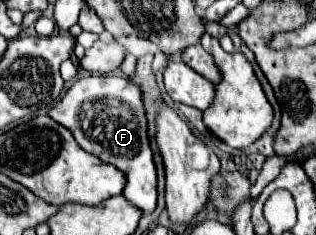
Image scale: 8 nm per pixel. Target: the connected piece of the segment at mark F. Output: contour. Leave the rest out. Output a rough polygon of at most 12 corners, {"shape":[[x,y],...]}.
{"shape":[[82,76],[48,116],[126,174],[122,196],[156,208],[140,88]]}

